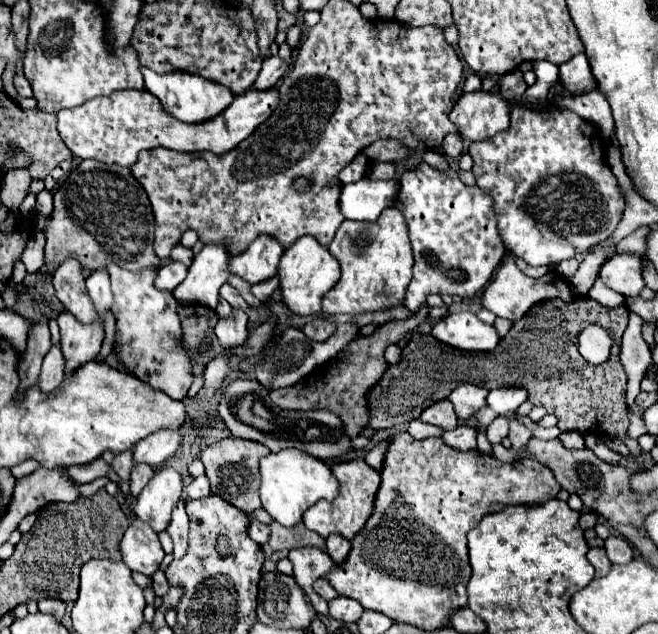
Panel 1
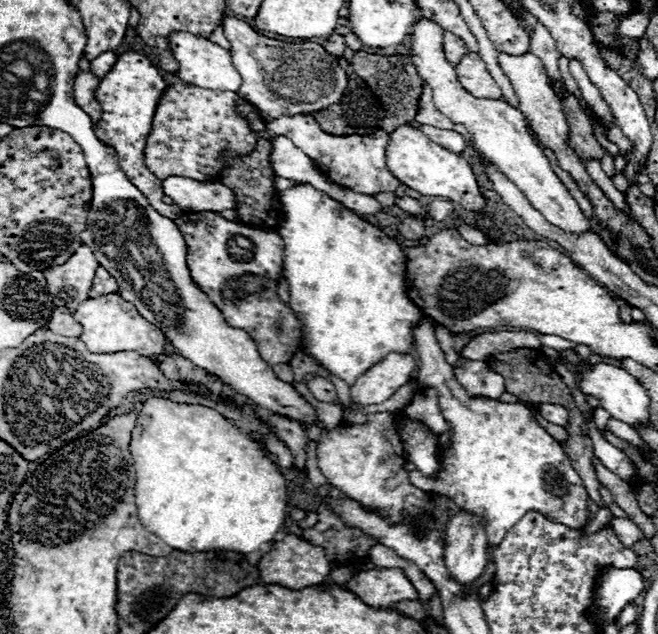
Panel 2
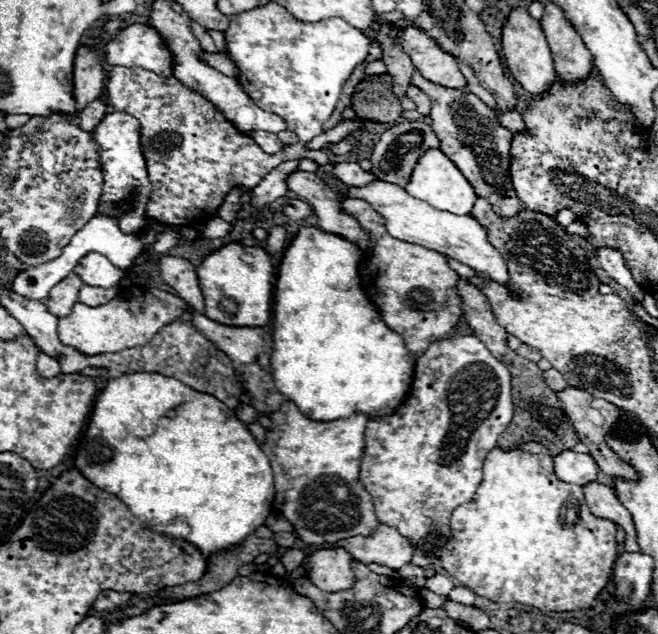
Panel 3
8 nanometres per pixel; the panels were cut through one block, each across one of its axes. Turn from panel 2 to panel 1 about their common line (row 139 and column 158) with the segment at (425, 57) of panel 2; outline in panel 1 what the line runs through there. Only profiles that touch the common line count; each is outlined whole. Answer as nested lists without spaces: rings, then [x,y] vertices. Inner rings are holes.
[[[160,468],[140,492],[134,514],[148,522],[154,532],[168,528],[172,506],[178,502],[184,488],[182,474],[174,468]]]

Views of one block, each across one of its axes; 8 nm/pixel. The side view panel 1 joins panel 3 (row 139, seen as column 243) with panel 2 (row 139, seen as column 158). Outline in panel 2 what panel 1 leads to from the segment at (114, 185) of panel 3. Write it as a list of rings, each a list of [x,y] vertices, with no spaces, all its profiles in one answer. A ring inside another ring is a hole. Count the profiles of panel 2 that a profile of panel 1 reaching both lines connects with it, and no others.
[[[134,50],[124,52],[122,56],[118,56],[114,70],[110,70],[110,74],[106,74],[106,78],[100,78],[100,84],[94,90],[94,98],[102,106],[102,120],[98,124],[94,124],[94,130],[96,130],[98,138],[102,138],[102,142],[106,142],[108,146],[114,146],[124,174],[130,178],[130,182],[134,182],[134,186],[138,186],[138,190],[142,190],[142,194],[146,194],[148,202],[162,216],[176,220],[182,214],[182,208],[178,208],[176,204],[162,202],[162,198],[164,198],[162,180],[158,180],[146,168],[146,154],[144,154],[146,138],[152,130],[152,118],[156,112],[156,104],[158,104],[164,88],[166,88],[166,82],[162,80],[160,72],[154,68],[154,64],[146,56],[142,56]]]

